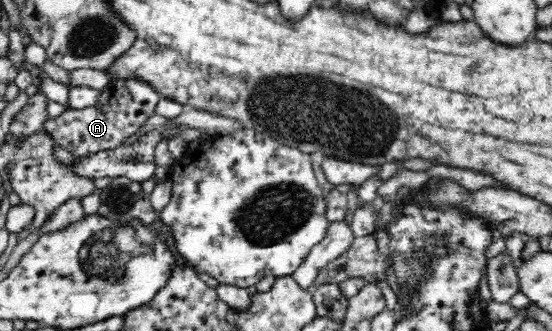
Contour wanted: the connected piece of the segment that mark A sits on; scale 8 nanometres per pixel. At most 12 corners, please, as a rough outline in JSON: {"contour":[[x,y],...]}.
{"contour":[[111,79],[98,103],[42,123],[81,158],[116,149],[155,113],[145,81]]}

